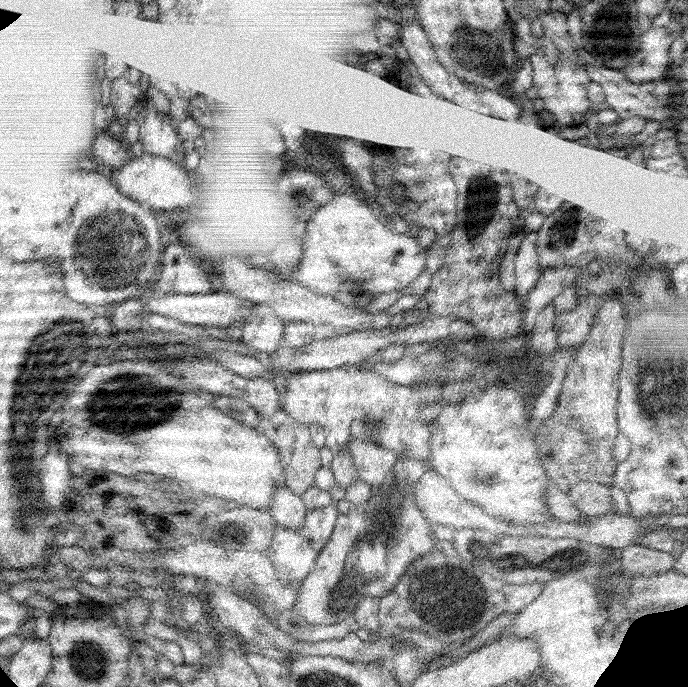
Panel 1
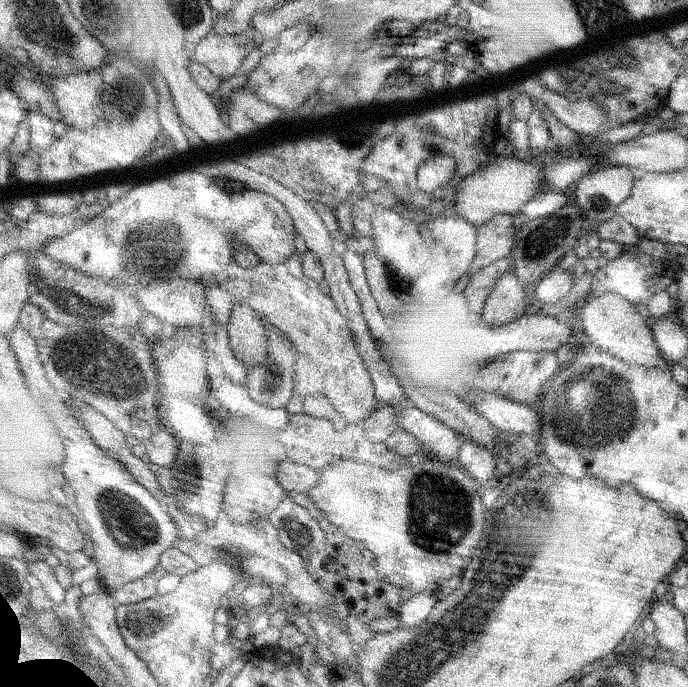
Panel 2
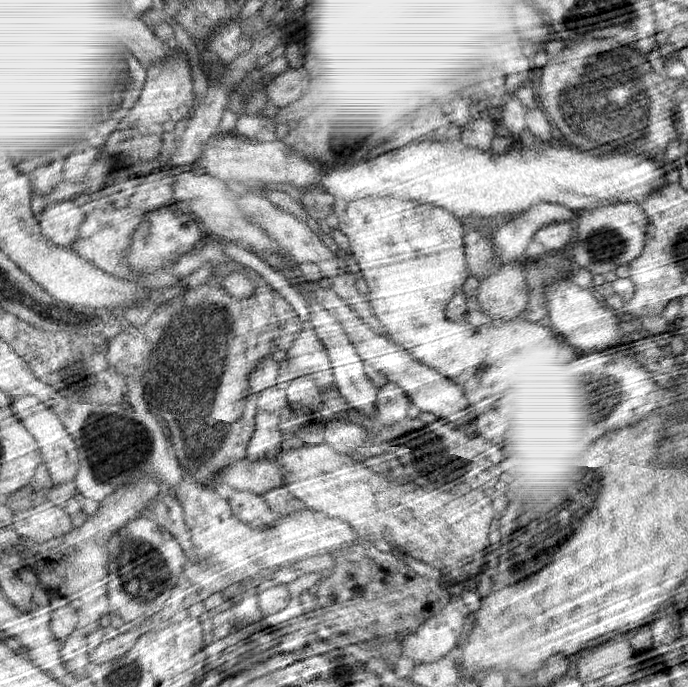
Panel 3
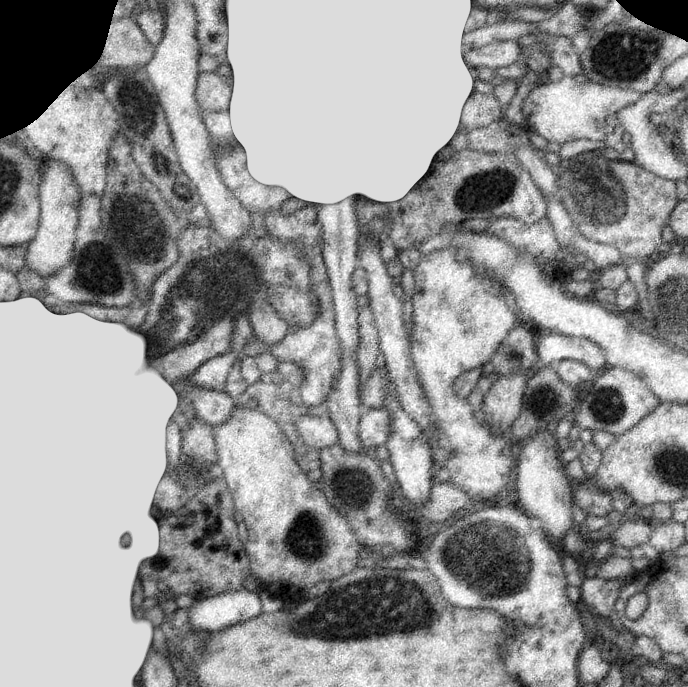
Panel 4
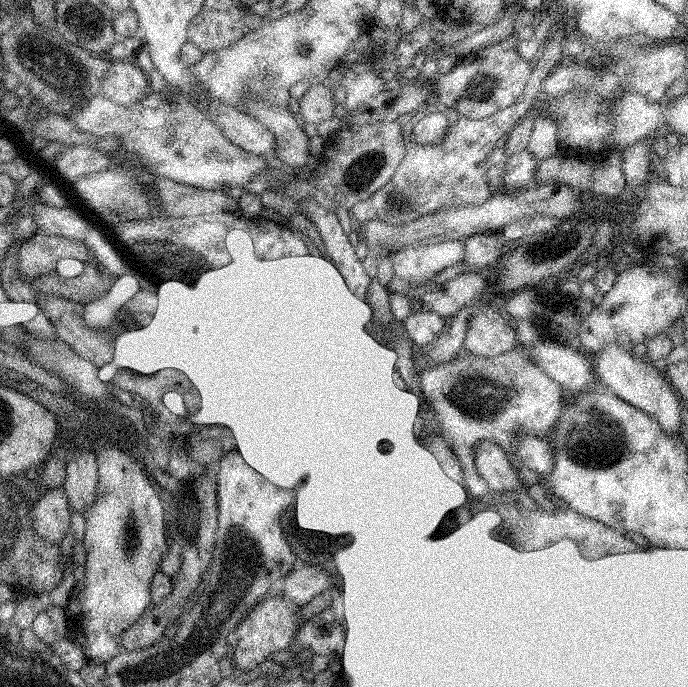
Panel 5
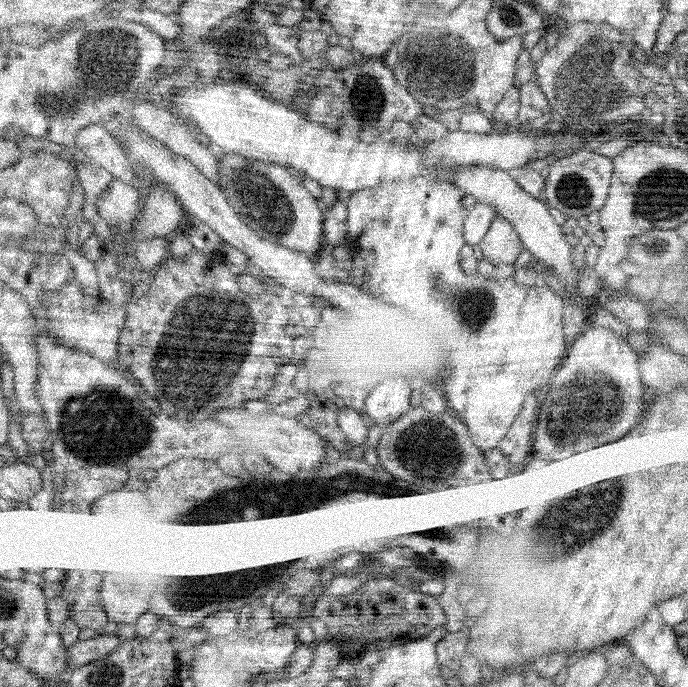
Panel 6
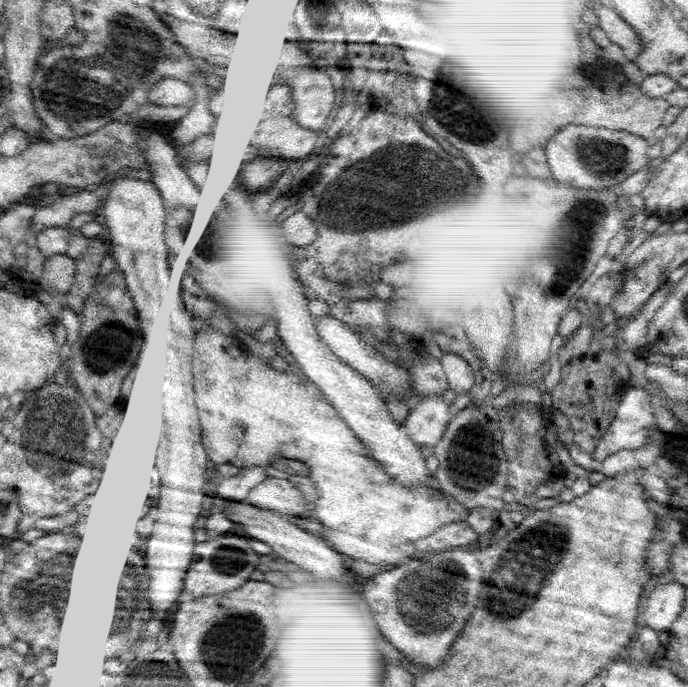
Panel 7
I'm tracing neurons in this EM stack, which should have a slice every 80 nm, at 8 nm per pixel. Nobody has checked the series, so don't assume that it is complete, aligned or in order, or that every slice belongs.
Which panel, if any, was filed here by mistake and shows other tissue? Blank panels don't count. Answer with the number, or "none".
none

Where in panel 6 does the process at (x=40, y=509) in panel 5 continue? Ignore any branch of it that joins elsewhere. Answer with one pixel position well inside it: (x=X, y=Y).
(x=17, y=484)

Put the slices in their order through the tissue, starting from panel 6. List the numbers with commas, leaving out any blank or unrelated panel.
6, 7, 3, 4, 1, 2, 5

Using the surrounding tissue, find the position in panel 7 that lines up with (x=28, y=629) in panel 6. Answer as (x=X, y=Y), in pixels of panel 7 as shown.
(x=679, y=59)

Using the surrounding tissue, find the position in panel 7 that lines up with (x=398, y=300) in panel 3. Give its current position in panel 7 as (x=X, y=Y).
(x=287, y=414)

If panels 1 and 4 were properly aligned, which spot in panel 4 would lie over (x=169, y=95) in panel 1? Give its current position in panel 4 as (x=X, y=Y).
(x=627, y=475)

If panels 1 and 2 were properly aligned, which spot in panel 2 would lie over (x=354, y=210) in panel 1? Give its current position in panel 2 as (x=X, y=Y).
(x=453, y=223)

